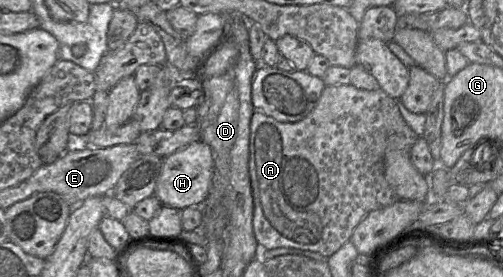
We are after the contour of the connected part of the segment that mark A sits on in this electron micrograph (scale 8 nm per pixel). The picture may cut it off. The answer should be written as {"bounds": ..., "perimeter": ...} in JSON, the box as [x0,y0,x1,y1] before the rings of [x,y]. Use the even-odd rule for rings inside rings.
{"bounds":[249,86,419,256],"perimeter":[[[326,86],[313,111],[294,123],[279,122],[254,111],[250,121],[249,176],[253,194],[253,233],[266,249],[297,248],[332,256],[347,241],[370,212],[399,201],[385,179],[387,139],[396,135],[411,149],[419,136],[403,119],[396,101],[383,90],[362,90],[355,86]]]}

